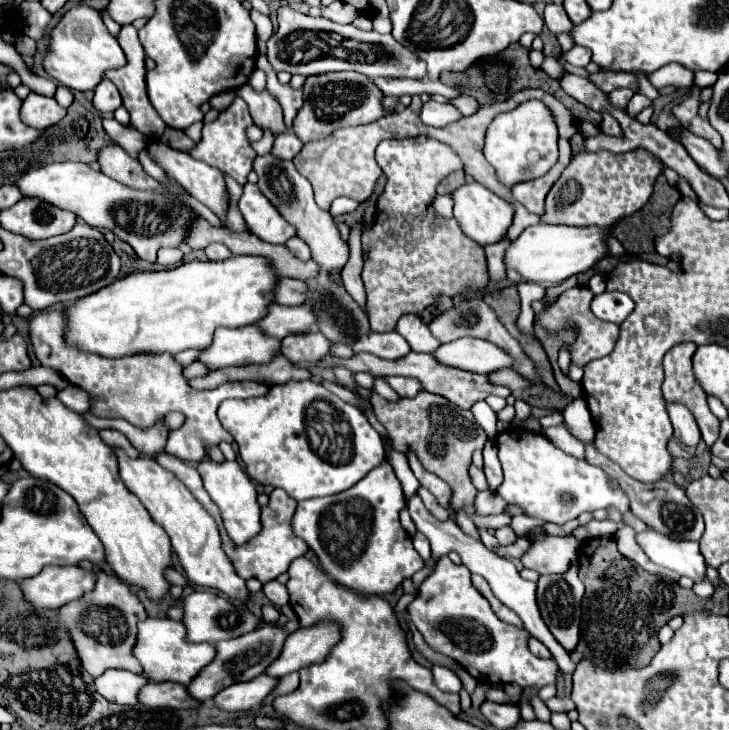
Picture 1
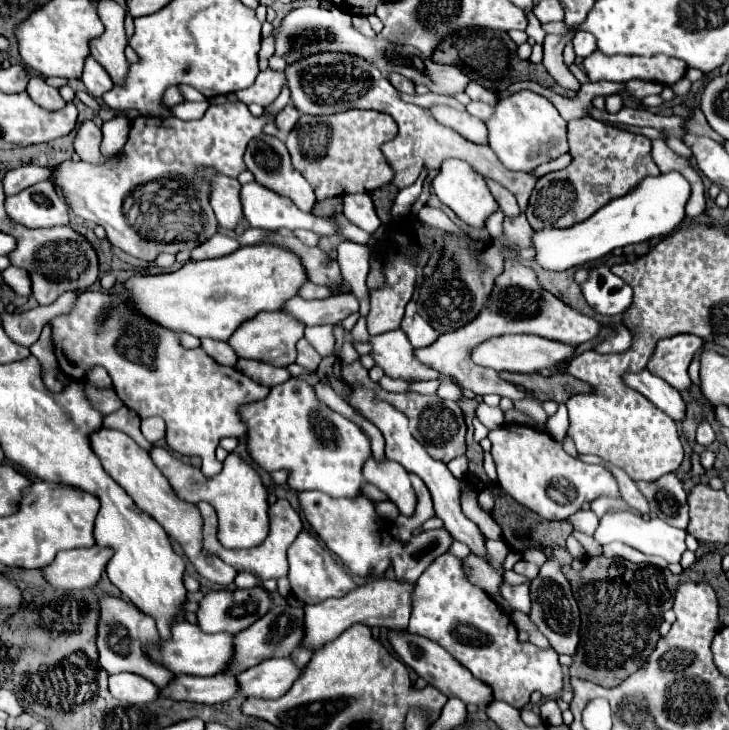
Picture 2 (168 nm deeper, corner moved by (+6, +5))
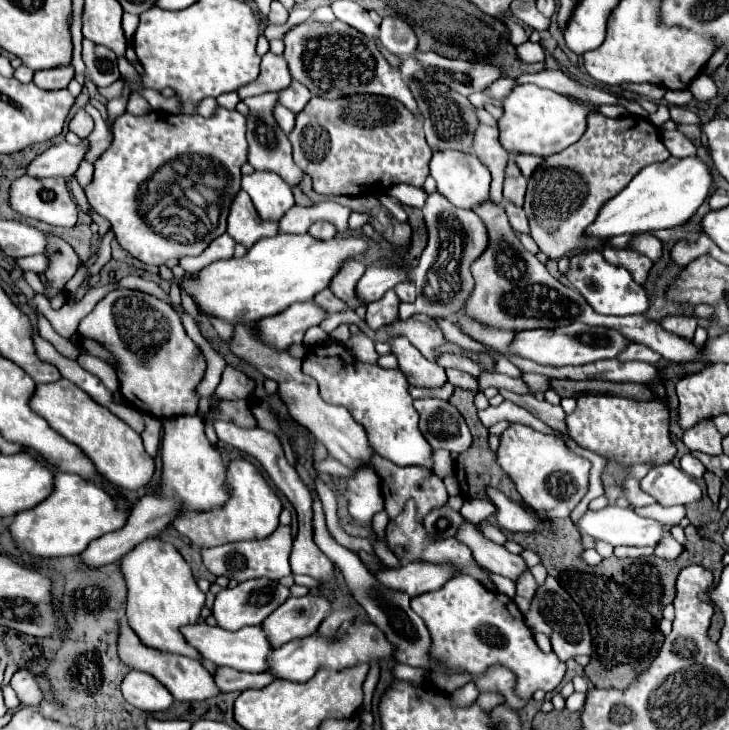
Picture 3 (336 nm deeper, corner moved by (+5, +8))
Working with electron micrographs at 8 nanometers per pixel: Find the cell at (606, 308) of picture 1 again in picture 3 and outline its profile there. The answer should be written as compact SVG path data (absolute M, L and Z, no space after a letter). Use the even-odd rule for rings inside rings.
M583 252L569 258L569 270L565 272L567 280L581 292L587 304L599 314L613 316L629 316L629 314L645 314L649 308L649 296L641 284L637 284L631 274L623 266L613 266L605 262L601 252ZM579 256L583 256L579 260Z

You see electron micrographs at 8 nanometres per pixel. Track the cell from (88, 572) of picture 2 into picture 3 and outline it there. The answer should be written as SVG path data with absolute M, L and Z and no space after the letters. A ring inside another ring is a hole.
M199 414L165 418L159 454L163 462L161 482L135 504L131 512L131 520L127 520L127 524L121 530L101 536L99 540L93 540L89 544L87 552L81 554L85 564L91 564L93 568L101 568L103 564L119 562L139 542L159 536L159 532L165 530L181 514L181 510L189 510L189 512L213 510L213 508L221 508L231 498L225 478L227 468L223 464L221 450L207 440L203 432L203 418Z

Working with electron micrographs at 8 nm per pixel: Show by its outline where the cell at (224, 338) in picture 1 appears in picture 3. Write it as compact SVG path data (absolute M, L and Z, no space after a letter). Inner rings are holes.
M313 300L295 302L285 312L257 322L257 334L265 344L275 346L277 350L287 350L291 344L301 344L305 330L321 324L325 316L327 312Z

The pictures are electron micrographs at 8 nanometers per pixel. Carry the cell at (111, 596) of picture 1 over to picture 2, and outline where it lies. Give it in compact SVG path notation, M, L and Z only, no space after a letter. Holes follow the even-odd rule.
M98 595L98 605L100 605L100 619L98 619L98 635L96 635L96 647L98 647L98 661L102 665L104 671L108 673L120 673L120 671L128 671L128 673L136 673L148 681L152 681L158 687L164 687L174 675L152 663L146 655L146 645L148 643L156 643L158 641L158 631L156 631L156 621L142 613L136 605L124 601L124 599L116 599L110 595Z

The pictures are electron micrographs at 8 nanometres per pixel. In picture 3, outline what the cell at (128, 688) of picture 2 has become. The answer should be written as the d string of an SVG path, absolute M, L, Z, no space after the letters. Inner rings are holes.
M133 670L125 676L121 684L121 692L129 704L145 712L167 710L175 702L171 692L159 680L139 670Z

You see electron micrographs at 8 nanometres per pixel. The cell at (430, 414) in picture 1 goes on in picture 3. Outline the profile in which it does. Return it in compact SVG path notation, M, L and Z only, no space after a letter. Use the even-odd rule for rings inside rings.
M423 398L423 400L415 400L413 404L421 416L419 430L425 436L425 440L431 444L431 448L445 448L449 452L461 454L471 446L471 432L455 406L451 406L445 400L437 400L437 398Z

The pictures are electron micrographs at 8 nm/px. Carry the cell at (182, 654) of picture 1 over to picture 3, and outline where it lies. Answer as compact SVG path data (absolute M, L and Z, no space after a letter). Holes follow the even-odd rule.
M199 622L199 624L193 624L193 626L185 626L183 628L183 636L185 640L199 650L199 654L215 664L221 664L221 666L229 666L229 668L235 668L235 670L243 670L243 672L263 672L269 668L269 654L273 652L271 644L269 644L269 638L265 634L265 630L261 626L247 626L243 630L225 630L225 628L219 628L219 626L209 626L205 622Z

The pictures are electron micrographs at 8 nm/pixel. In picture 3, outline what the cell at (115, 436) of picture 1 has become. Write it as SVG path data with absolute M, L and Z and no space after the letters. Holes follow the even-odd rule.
M279 526L269 538L265 540L243 540L243 542L233 542L217 548L201 548L203 564L207 570L215 576L227 576L235 578L237 582L245 582L251 578L271 578L279 580L283 576L291 574L289 568L289 554L293 550L293 538L291 538L291 528L289 526Z

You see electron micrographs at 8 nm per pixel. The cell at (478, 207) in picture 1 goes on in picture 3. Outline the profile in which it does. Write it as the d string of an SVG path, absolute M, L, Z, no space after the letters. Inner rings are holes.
M439 150L439 152L433 154L433 158L429 162L429 170L431 170L431 176L437 182L437 190L447 200L451 200L451 204L455 204L459 208L471 210L473 206L477 206L477 204L481 204L483 200L489 198L491 174L479 162L479 158L475 154L467 154L467 152L459 152L459 150Z

